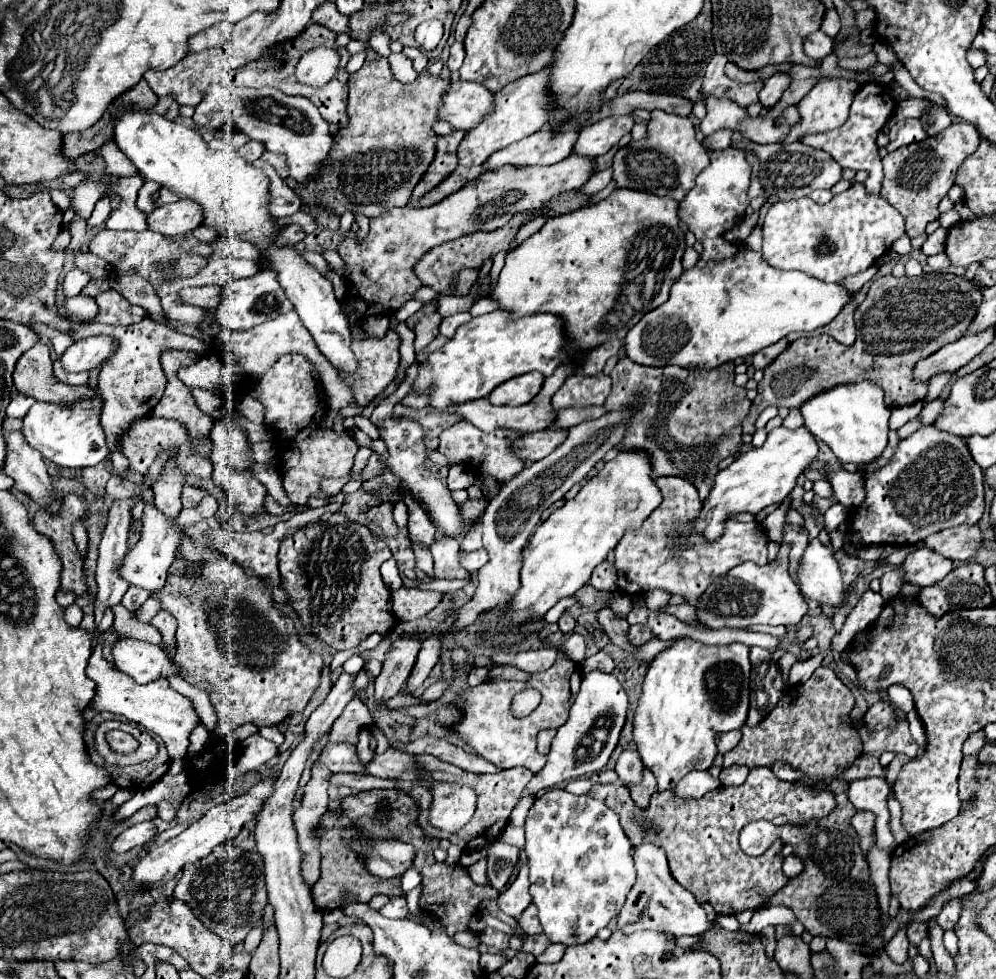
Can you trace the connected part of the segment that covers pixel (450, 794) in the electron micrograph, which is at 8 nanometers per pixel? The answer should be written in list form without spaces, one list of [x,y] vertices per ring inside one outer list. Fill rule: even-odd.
[[[433,782],[427,788],[433,794],[429,820],[435,828],[445,832],[457,832],[471,820],[477,804],[477,794],[475,790],[471,790],[471,786]]]

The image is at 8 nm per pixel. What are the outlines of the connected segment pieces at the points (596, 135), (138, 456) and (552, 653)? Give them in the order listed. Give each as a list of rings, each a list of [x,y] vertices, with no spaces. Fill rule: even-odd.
[[[609,116],[603,118],[591,126],[585,126],[579,132],[579,138],[573,146],[573,154],[583,158],[597,158],[605,152],[609,152],[619,138],[631,132],[633,128],[633,116]]]
[[[141,418],[127,430],[127,438],[123,438],[123,452],[131,460],[131,470],[145,474],[157,454],[163,448],[177,448],[189,440],[187,430],[177,420],[165,418]]]
[[[541,648],[541,650],[535,650],[535,652],[523,652],[523,656],[509,654],[509,652],[503,652],[503,650],[495,650],[491,658],[497,664],[511,664],[511,666],[517,666],[517,668],[533,674],[533,672],[549,670],[557,660],[557,650],[555,648]]]

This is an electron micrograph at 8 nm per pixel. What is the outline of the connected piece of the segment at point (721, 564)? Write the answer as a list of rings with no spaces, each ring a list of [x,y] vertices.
[[[677,476],[657,478],[655,484],[663,494],[661,506],[657,506],[649,514],[649,518],[643,522],[643,526],[633,530],[631,536],[623,536],[619,546],[615,548],[615,568],[617,568],[617,574],[619,574],[619,580],[617,580],[619,590],[623,590],[627,594],[641,594],[641,592],[661,588],[661,590],[667,590],[671,594],[683,594],[687,604],[697,606],[699,598],[707,590],[707,586],[715,578],[719,578],[721,574],[727,574],[737,564],[747,562],[747,560],[753,560],[755,564],[767,564],[769,538],[767,538],[767,534],[765,534],[765,530],[763,530],[763,526],[759,522],[743,524],[743,522],[737,522],[737,520],[729,520],[727,526],[725,526],[723,538],[719,538],[717,542],[705,544],[701,536],[693,534],[693,524],[691,524],[693,516],[701,510],[701,498],[699,498],[695,486],[691,486],[687,480],[677,478]]]

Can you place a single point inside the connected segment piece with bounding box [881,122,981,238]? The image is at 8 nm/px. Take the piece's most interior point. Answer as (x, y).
(917, 176)

